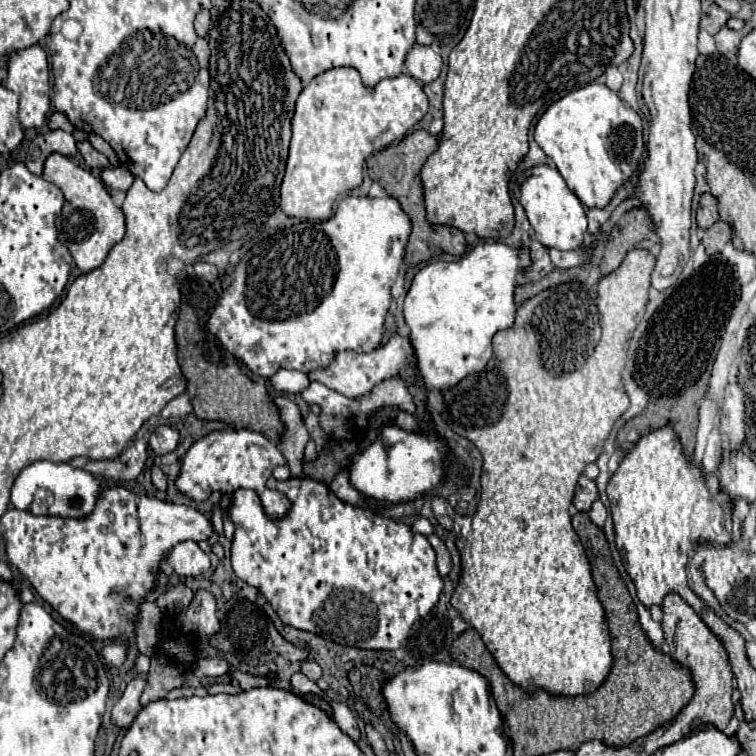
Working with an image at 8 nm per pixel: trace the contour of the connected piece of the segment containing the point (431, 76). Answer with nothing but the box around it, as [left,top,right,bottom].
[405,44,441,84]

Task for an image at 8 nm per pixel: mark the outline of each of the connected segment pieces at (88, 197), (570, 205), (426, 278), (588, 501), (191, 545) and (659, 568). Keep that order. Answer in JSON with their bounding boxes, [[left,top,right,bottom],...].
[[43,154,125,272],[517,164,587,250],[405,242,533,390],[573,476,597,512],[167,542,209,576],[607,426,733,616]]

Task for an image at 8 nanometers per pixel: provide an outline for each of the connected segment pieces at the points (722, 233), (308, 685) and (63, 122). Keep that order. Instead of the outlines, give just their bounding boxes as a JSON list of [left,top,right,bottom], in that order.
[[701,220,731,256],[291,672,325,698],[47,112,75,132]]

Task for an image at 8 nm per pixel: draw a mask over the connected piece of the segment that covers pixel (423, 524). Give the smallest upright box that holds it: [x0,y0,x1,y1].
[409,516,433,536]

